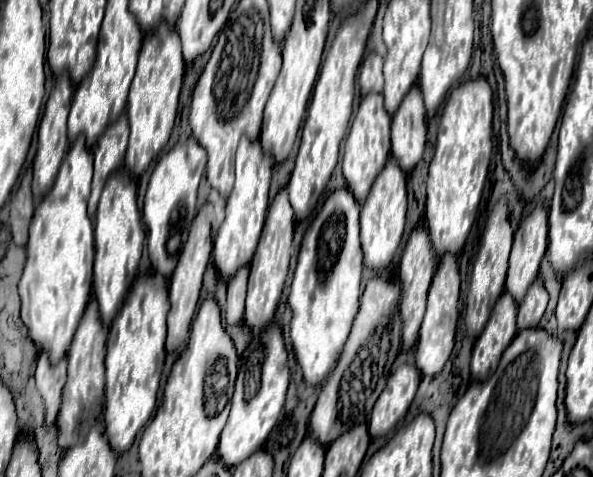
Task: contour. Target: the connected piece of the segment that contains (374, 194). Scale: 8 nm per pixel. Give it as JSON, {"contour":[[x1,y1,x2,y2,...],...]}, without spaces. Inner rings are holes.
{"contour":[[391,157,385,169,379,173,363,209,361,209,361,245,365,265,369,269,385,269,391,265,405,229,405,213,407,213,407,191,405,191,405,173,399,169,395,159]]}

